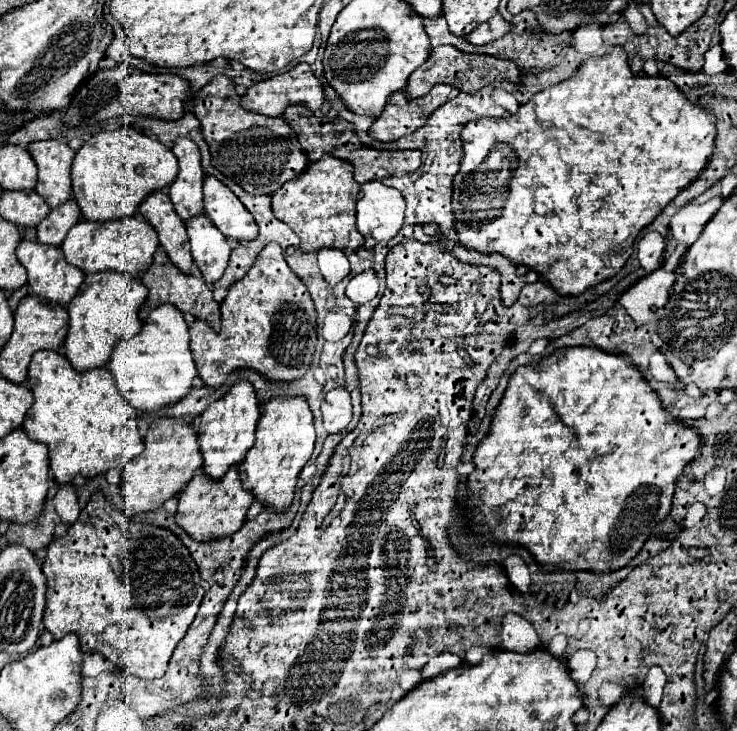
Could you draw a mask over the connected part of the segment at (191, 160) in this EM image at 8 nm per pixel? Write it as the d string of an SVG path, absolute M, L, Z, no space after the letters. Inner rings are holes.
M176 138L172 152L178 158L178 174L168 188L168 196L174 204L176 214L188 220L202 214L202 180L204 172L200 166L200 150L190 138Z

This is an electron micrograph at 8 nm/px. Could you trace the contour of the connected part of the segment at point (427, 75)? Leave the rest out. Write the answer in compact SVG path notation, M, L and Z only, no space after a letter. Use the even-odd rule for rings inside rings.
M436 46L436 48L432 48L430 58L416 72L412 72L408 86L406 86L406 96L408 98L424 96L430 90L430 86L434 86L438 82L446 82L450 86L460 88L462 92L474 94L476 90L480 90L492 82L500 82L500 80L520 82L520 68L514 60L496 58L496 56L488 56L488 54L462 54L460 50L454 50L454 46Z

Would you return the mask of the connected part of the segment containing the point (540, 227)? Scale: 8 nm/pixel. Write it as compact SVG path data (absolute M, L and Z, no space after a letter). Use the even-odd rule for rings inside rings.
M614 46L614 50L612 50L610 54L594 56L594 58L588 58L586 62L582 62L582 64L576 68L576 72L574 72L568 80L562 80L560 84L550 86L548 90L542 90L542 92L534 94L526 104L522 104L522 106L518 108L516 114L508 114L508 116L504 116L504 118L484 116L484 118L470 120L470 122L464 126L464 130L462 130L464 156L462 156L462 160L460 160L460 170L458 170L458 174L454 176L454 194L452 194L452 210L454 210L456 220L458 220L458 224L460 224L460 228L456 228L456 232L458 232L458 236L460 236L460 242L462 242L466 248L474 248L474 250L478 250L478 252L482 252L482 254L500 252L500 254L504 254L508 260L512 260L514 264L526 264L528 268L536 270L536 272L538 272L544 280L548 280L550 286L554 286L560 294L564 294L564 296L578 296L578 294L582 294L586 288L596 286L598 282L602 282L602 280L606 280L606 278L612 278L612 276L616 276L616 274L622 270L622 266L626 264L626 260L628 260L630 254L632 254L632 244L634 244L636 236L640 234L640 230L642 230L644 226L652 224L654 218L666 208L666 204L668 204L670 200L674 200L674 198L680 194L680 190L684 190L694 178L698 178L698 174L700 174L702 168L706 166L706 162L710 160L710 154L712 154L712 150L714 150L714 136L716 136L716 118L714 118L714 114L710 114L710 110L702 110L702 106L700 106L698 102L690 102L686 96L680 94L680 90L674 86L674 82L670 82L670 80L668 80L666 76L662 76L662 74L658 74L658 76L634 74L634 72L630 70L628 62L626 62L626 52L622 50L622 46ZM480 210L498 210L498 212L494 212L494 214L498 214L498 218L494 218L494 222L470 222L470 214L480 212Z

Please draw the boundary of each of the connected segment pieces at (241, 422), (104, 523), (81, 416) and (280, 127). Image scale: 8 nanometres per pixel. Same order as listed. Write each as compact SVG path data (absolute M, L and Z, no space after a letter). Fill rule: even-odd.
M238 380L232 388L216 402L212 402L200 416L198 440L200 452L204 458L204 472L212 478L222 478L230 466L240 464L246 458L246 452L254 444L254 430L260 418L256 390L248 380Z
M92 494L86 508L80 512L78 520L74 524L70 524L68 532L60 538L54 538L50 542L50 546L46 546L46 558L44 558L44 564L42 564L42 572L48 580L48 590L46 590L46 608L44 608L44 626L48 632L52 632L54 640L74 632L78 634L80 638L80 646L82 646L82 652L100 652L106 660L112 660L118 668L126 670L128 674L132 676L138 676L138 678L160 678L164 672L166 672L166 666L168 666L168 660L172 656L172 650L176 648L176 644L180 642L180 638L186 634L186 630L190 628L196 612L198 612L198 606L206 594L206 588L204 588L204 582L200 578L200 570L194 562L194 558L190 558L190 550L186 550L186 546L182 546L182 540L170 532L168 528L162 528L162 526L156 526L156 524L144 524L144 522L136 522L132 518L126 518L122 514L122 510L112 504L104 494Z
M40 350L32 356L26 386L34 394L34 404L26 412L24 432L48 444L50 470L58 484L72 482L74 476L96 476L108 468L124 470L126 464L144 450L138 434L138 414L122 402L108 368L80 372L66 356L54 350Z
M218 74L194 96L194 114L202 124L204 140L210 146L212 164L250 194L274 194L284 182L302 174L308 166L298 136L284 118L266 118L242 110L232 78Z

